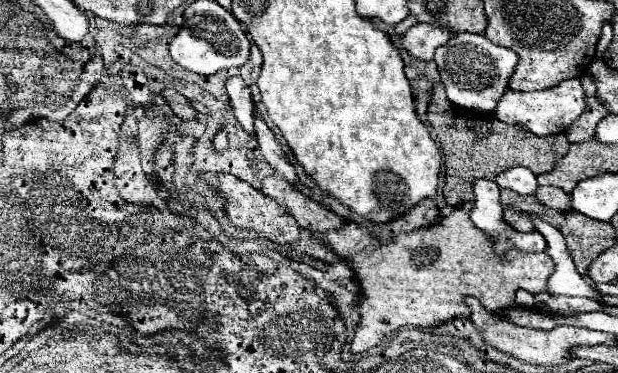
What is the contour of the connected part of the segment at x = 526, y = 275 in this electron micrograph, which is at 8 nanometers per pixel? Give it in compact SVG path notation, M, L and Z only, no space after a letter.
M471 202L461 204L461 210L453 210L439 224L399 234L391 244L379 244L377 238L355 222L347 222L337 230L311 234L313 240L323 242L339 258L353 264L361 290L357 304L361 318L351 342L353 354L379 346L385 336L403 326L439 326L467 314L465 296L479 298L487 310L495 312L515 302L519 288L531 294L545 292L547 278L555 268L549 254L509 252L505 258L497 258L489 238L471 222L465 206L471 206Z

